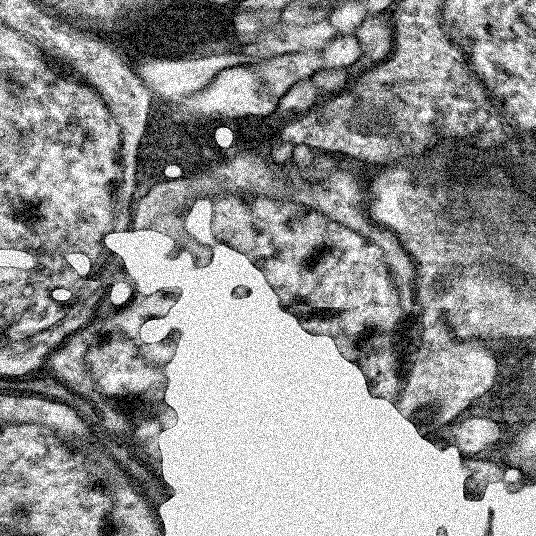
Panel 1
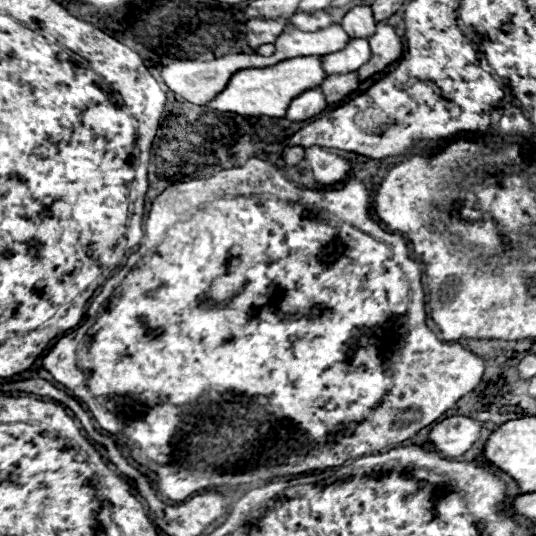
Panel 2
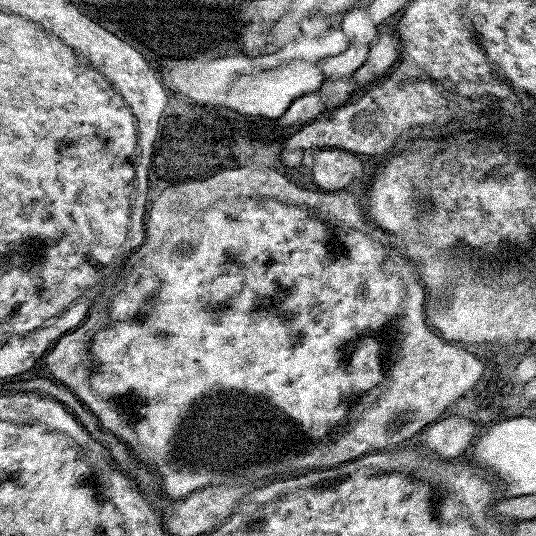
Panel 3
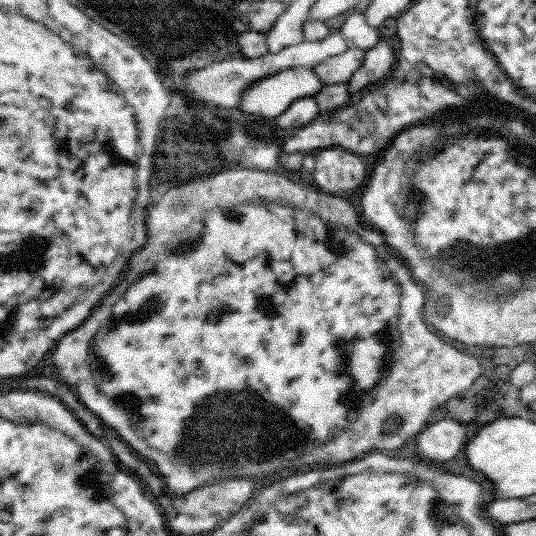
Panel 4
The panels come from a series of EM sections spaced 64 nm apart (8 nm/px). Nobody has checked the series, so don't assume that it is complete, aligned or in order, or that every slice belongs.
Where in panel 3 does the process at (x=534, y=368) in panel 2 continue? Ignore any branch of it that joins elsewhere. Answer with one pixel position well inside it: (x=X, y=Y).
(x=528, y=369)

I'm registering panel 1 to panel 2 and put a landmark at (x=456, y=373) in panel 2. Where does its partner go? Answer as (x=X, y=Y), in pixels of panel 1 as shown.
(x=469, y=373)

